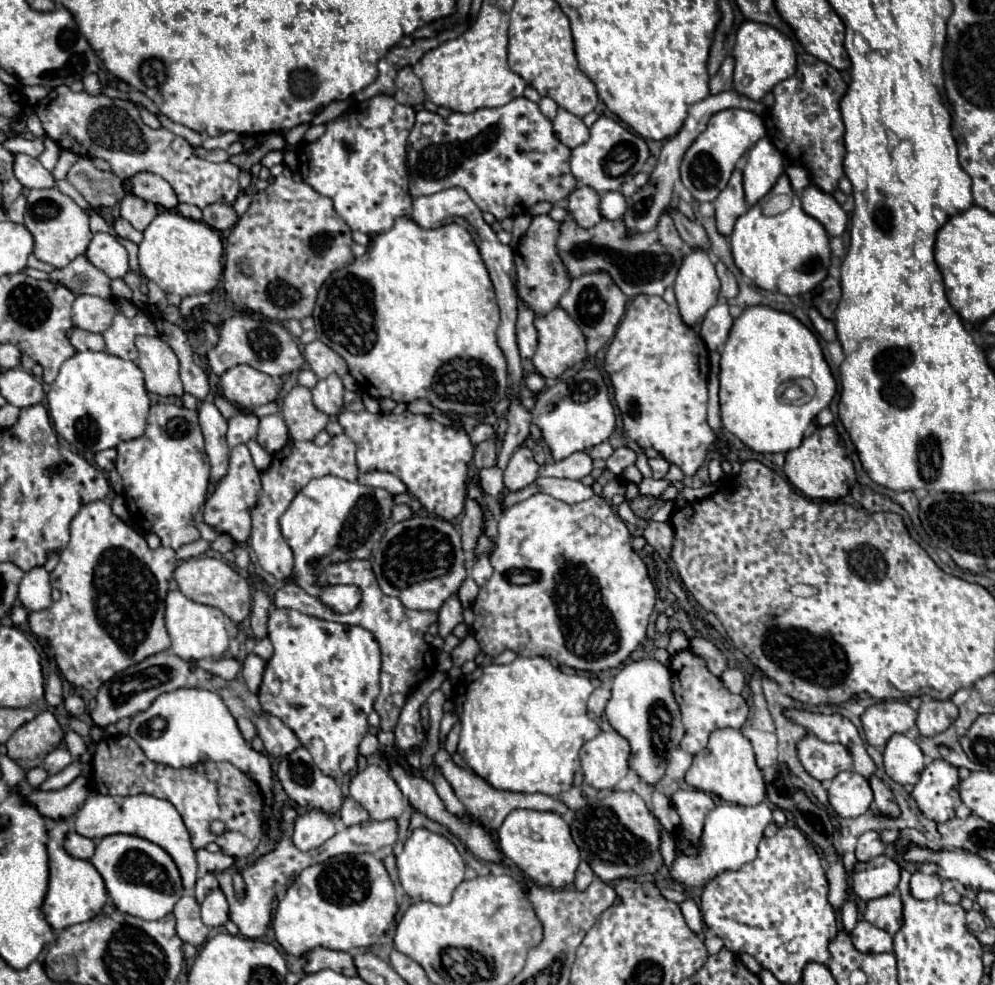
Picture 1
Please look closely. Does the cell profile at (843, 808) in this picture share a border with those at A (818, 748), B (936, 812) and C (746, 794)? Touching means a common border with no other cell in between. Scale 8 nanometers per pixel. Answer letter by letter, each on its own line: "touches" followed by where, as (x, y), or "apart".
A: touches (840, 771)
B: apart
C: apart

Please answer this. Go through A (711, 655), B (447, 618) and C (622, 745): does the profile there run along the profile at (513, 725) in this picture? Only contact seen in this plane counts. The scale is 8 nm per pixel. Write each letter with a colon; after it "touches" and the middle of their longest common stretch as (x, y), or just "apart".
A: apart
B: apart
C: touches (582, 745)

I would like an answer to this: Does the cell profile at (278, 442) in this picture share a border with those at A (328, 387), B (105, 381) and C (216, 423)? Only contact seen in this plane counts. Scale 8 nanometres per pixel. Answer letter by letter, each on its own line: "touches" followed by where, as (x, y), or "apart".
A: apart
B: apart
C: apart

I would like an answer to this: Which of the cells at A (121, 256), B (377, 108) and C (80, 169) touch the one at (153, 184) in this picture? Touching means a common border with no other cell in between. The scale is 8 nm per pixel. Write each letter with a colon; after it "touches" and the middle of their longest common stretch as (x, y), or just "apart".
A: apart
B: apart
C: touches (123, 186)

